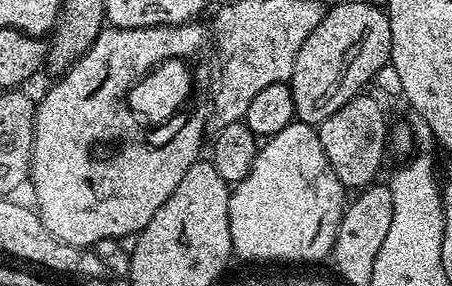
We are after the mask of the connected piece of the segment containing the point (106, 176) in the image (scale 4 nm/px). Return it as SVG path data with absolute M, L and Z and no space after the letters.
M193 21L191 23L183 23L177 27L143 27L142 29L122 29L111 25L105 26L98 33L97 39L90 45L88 51L67 72L53 82L56 84L44 96L39 96L36 104L34 141L32 142L30 188L32 187L32 195L36 198L36 203L34 203L35 210L38 212L40 220L44 222L44 230L49 235L71 246L87 249L95 248L96 243L103 239L123 241L127 235L129 237L135 236L143 231L150 221L150 217L154 217L154 213L158 213L158 209L162 209L166 197L170 197L170 193L174 193L174 189L178 189L178 181L182 181L182 177L186 177L186 169L190 169L190 165L194 165L201 158L200 146L204 143L204 135L206 136L206 119L203 114L200 116L177 113L172 119L166 120L165 123L147 127L129 107L128 93L144 75L151 71L152 68L159 66L160 63L164 63L168 59L191 60L191 55L204 43L206 27L205 24L204 27L202 24L203 22Z

